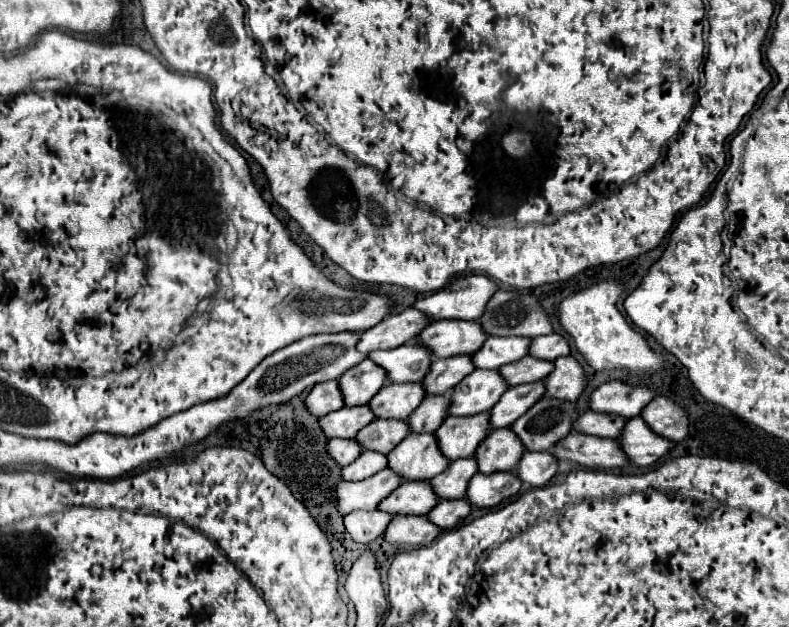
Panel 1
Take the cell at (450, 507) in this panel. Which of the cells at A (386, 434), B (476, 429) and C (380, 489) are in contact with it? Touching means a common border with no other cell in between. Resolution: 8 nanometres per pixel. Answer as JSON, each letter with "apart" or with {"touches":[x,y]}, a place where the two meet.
{"A":"apart","B":"apart","C":"apart"}

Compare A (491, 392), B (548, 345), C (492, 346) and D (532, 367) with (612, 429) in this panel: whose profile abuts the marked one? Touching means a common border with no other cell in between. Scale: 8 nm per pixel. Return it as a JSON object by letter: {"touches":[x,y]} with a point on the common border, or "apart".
{"A":"apart","B":"apart","C":"apart","D":"apart"}

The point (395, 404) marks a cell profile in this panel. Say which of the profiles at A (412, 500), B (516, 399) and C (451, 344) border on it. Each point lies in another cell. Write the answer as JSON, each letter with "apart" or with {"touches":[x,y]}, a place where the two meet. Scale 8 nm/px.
{"A":"apart","B":"apart","C":"apart"}

